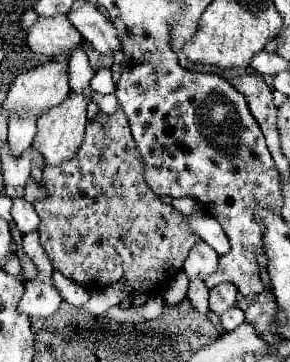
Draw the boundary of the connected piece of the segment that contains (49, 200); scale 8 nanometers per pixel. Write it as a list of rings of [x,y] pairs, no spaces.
[[[121,108],[115,114],[97,112],[93,120],[87,120],[85,140],[77,156],[59,166],[45,166],[41,188],[45,190],[45,198],[33,204],[41,218],[41,246],[55,270],[89,290],[99,290],[99,286],[109,286],[121,278],[147,278],[153,284],[169,282],[183,268],[189,250],[201,240],[187,226],[187,218],[179,210],[165,206],[161,198],[149,190],[143,178],[141,156],[137,154],[137,144],[129,130],[129,120]]]

